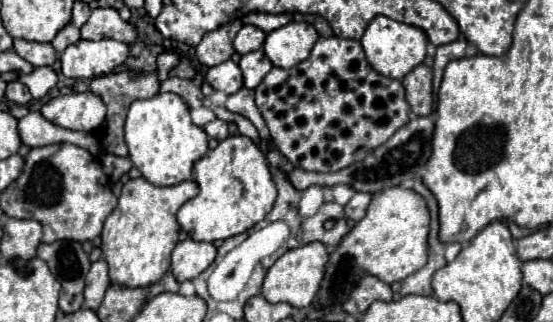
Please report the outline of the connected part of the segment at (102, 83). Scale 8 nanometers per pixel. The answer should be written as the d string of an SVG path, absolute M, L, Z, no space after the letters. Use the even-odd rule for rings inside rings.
M113 72L109 76L97 76L91 80L89 90L99 96L105 106L107 106L107 118L105 118L105 126L103 126L103 138L99 138L100 145L115 156L127 156L127 146L123 140L123 126L125 126L125 116L127 110L131 106L131 102L135 100L145 100L145 98L153 98L159 92L159 80L157 74L141 74L141 72Z

